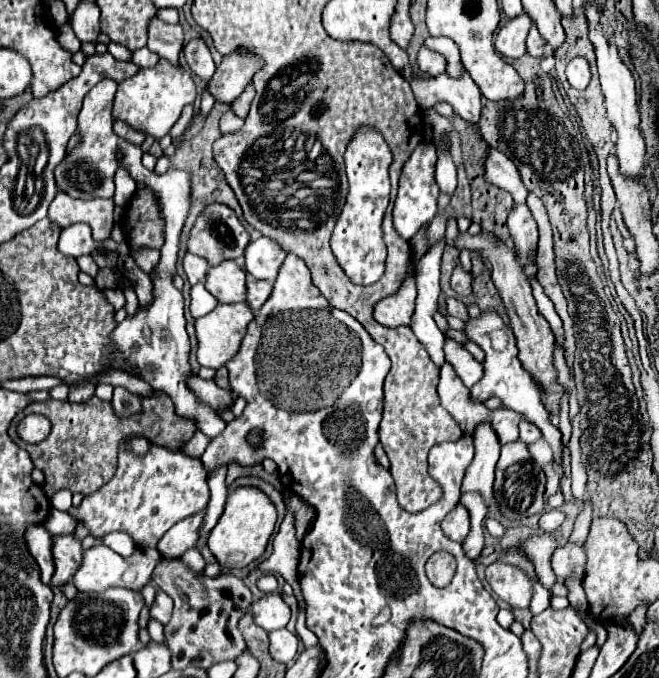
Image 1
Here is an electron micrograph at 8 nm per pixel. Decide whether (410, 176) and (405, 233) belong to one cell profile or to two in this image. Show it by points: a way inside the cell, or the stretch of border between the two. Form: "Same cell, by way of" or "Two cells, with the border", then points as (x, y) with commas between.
Same cell, by way of (422, 200)

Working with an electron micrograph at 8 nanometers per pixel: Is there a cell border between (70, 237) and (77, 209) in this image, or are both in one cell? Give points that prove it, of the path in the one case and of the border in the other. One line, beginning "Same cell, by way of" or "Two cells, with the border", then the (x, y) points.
Two cells, with the border (62, 229), (76, 223), (85, 223), (91, 227), (93, 238), (96, 238), (98, 241), (105, 241), (110, 237)

